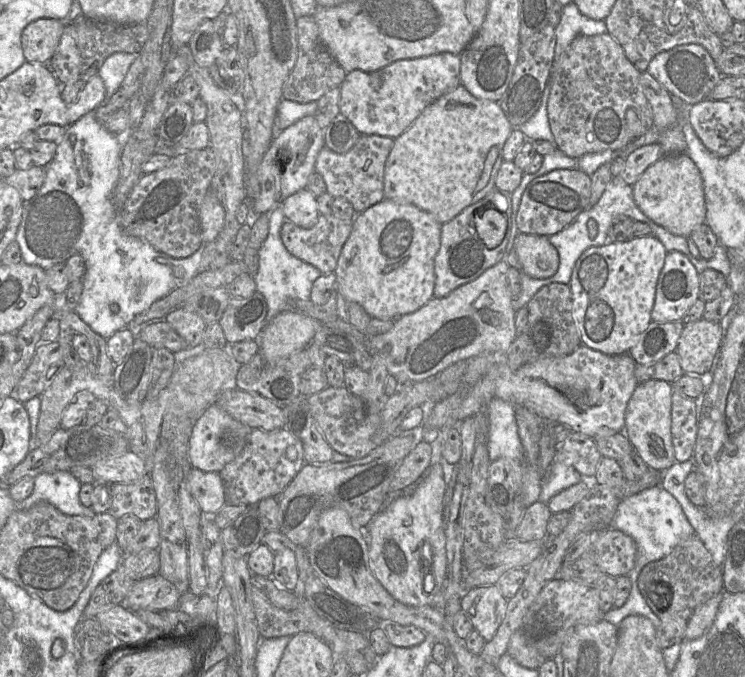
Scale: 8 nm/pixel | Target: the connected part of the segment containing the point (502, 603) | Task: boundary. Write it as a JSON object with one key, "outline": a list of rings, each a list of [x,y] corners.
{"outline":[[[496,585],[468,589],[461,602],[461,611],[486,642],[495,636],[506,616],[507,607],[508,600]]]}

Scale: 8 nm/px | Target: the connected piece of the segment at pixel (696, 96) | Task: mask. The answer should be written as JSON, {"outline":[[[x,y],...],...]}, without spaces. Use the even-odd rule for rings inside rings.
{"outline":[[[699,44],[680,45],[657,54],[651,60],[647,71],[671,96],[680,98],[688,107],[707,99],[723,77],[711,55]]]}

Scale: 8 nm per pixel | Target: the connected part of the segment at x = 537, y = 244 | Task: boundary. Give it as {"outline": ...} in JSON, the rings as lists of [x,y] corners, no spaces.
{"outline":[[[518,233],[514,247],[522,266],[529,277],[545,279],[552,277],[559,267],[559,255],[549,242],[550,236],[538,236]]]}

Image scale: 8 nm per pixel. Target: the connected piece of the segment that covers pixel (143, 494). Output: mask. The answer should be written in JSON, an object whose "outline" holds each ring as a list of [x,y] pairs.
{"outline":[[[148,474],[136,482],[108,485],[111,492],[108,512],[115,518],[133,515],[144,522],[156,517],[157,499],[152,479]]]}

